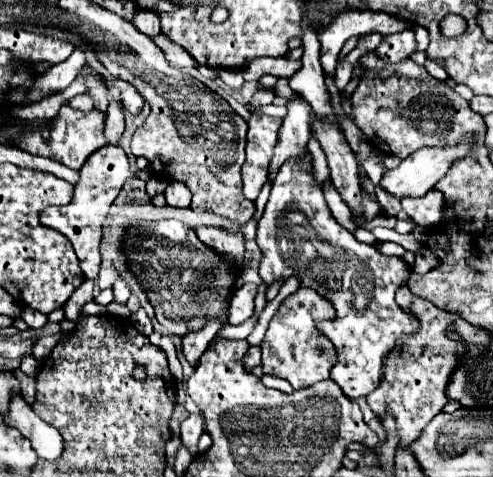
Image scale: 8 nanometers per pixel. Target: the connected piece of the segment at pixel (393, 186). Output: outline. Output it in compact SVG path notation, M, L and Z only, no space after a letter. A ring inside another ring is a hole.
M465 138L459 146L453 146L453 148L421 148L413 156L405 158L397 168L385 170L379 186L399 200L407 198L407 196L409 198L425 196L433 188L433 184L437 184L437 180L441 180L441 176L445 176L445 172L449 170L449 164L453 164L453 160L459 160L461 156L465 156L465 152L469 152L469 148L471 148L469 138Z

